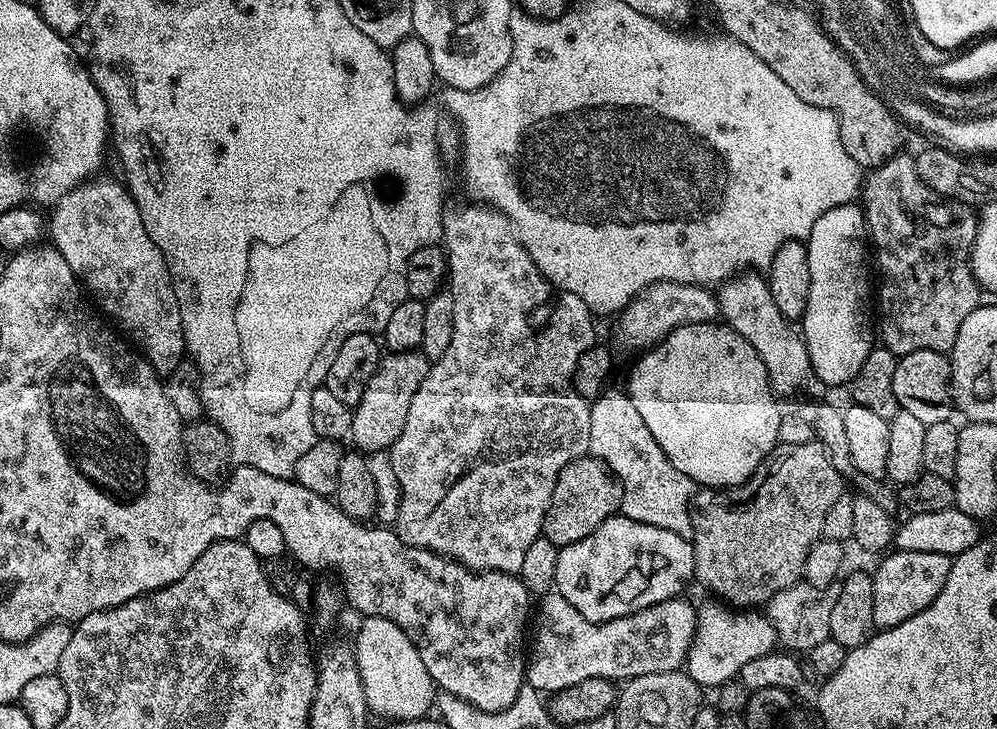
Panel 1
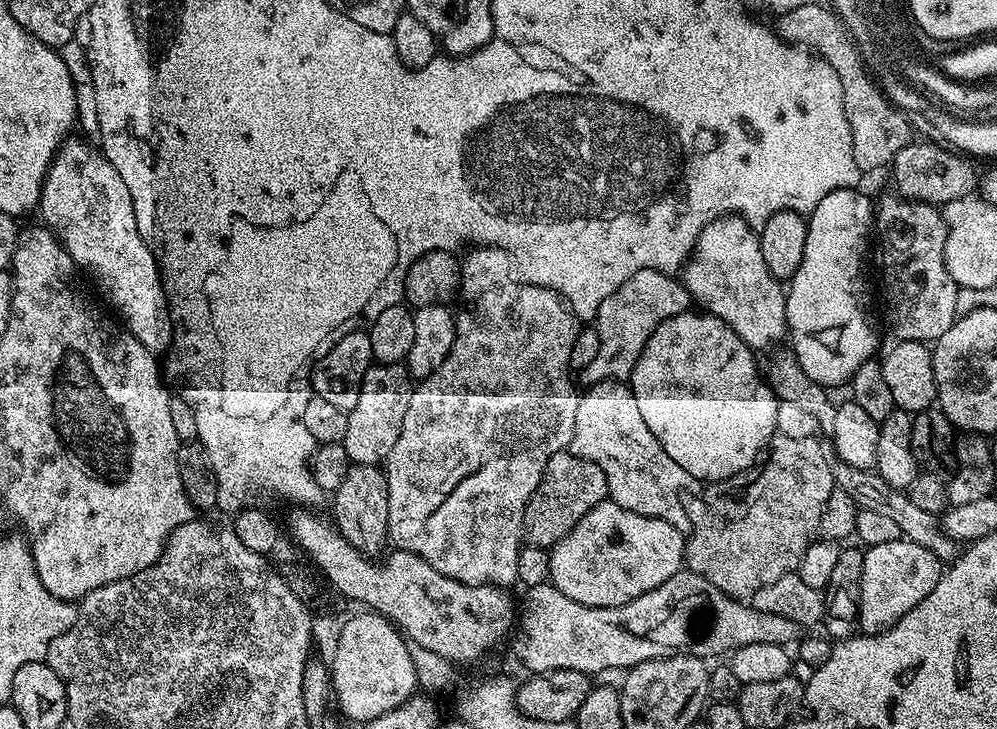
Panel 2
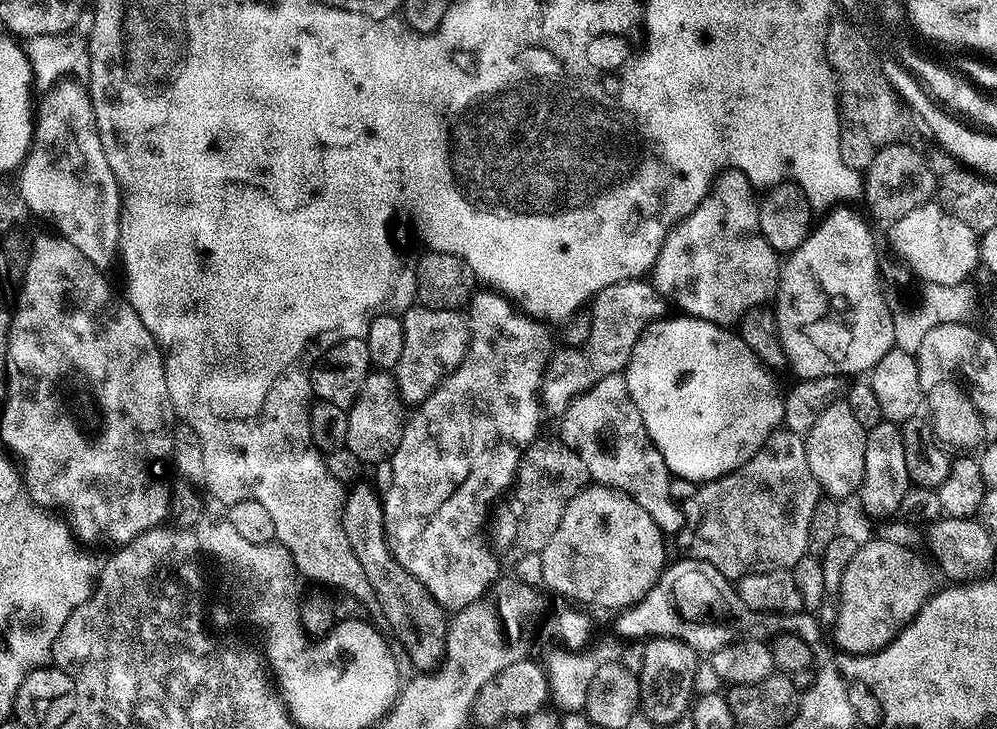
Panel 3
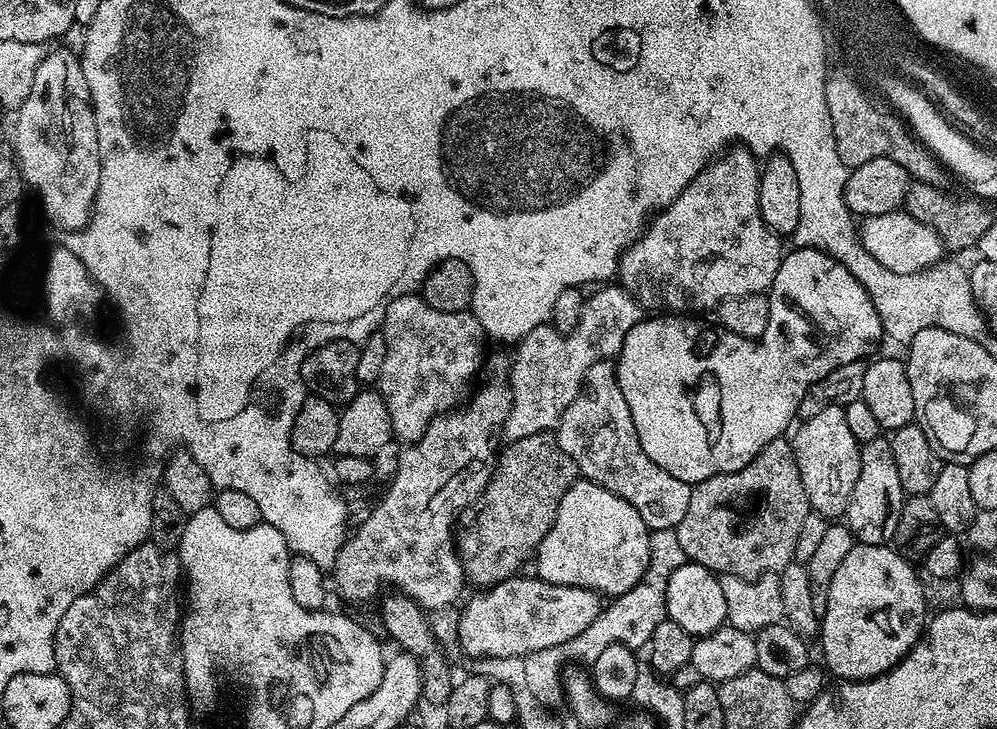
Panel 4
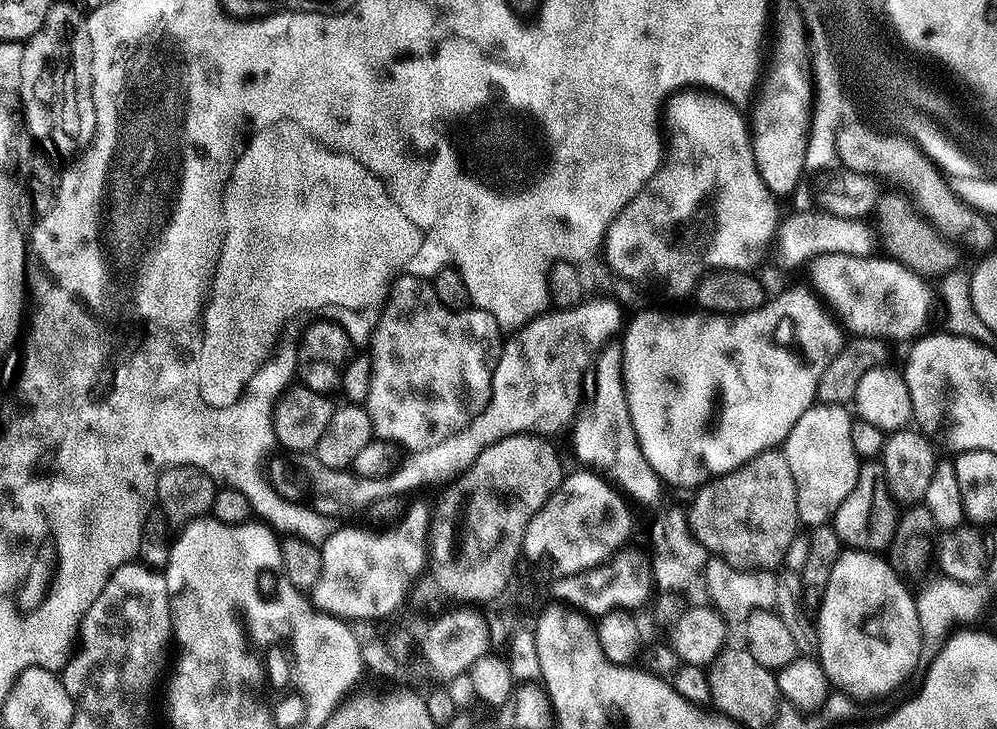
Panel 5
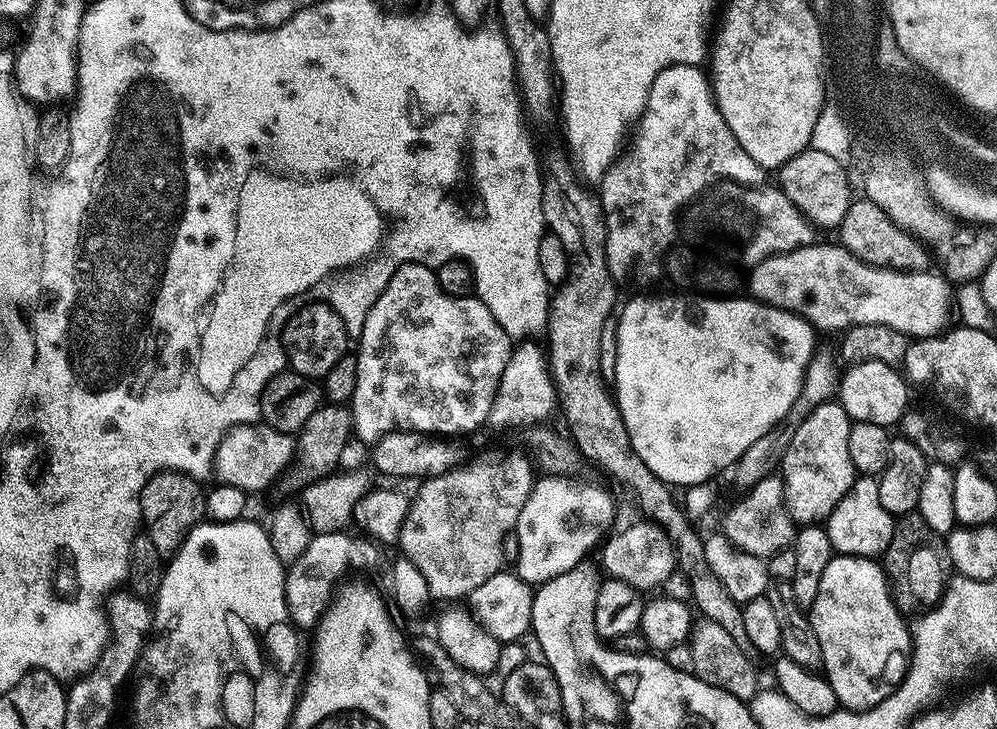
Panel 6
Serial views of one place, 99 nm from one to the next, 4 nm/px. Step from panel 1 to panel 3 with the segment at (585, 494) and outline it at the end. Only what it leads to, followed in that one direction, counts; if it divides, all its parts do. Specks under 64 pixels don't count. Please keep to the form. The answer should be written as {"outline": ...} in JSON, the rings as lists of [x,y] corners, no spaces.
{"outline":[[[559,438],[544,439],[537,439],[535,444],[531,444],[524,451],[520,458],[520,469],[516,471],[516,479],[510,491],[491,509],[486,536],[492,551],[501,561],[515,562],[524,555],[540,553],[546,542],[554,538],[554,530],[558,530],[558,522],[562,522],[562,514],[565,513],[568,503],[590,483],[586,462],[582,462],[582,458],[578,458],[574,450],[570,450]]]}

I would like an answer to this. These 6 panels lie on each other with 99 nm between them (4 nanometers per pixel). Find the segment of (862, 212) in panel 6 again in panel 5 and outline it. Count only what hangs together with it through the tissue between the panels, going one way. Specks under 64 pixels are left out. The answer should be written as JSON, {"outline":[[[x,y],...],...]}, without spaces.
{"outline":[[[895,190],[889,196],[883,196],[881,195],[874,204],[874,217],[876,216],[874,228],[879,239],[881,236],[885,246],[891,248],[895,259],[925,278],[933,278],[932,276],[944,278],[955,273],[961,249],[959,247],[956,249],[957,245],[951,239],[945,238],[940,229],[922,215],[920,208],[907,195]]]}

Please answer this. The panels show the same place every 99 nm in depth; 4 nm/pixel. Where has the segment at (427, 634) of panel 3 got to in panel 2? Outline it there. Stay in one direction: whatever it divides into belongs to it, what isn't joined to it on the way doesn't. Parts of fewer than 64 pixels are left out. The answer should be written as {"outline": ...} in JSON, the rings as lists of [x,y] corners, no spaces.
{"outline":[[[353,464],[346,470],[346,479],[342,481],[342,486],[338,486],[338,490],[331,493],[330,500],[332,500],[330,520],[342,534],[342,538],[346,538],[346,542],[350,542],[350,546],[357,548],[363,556],[379,557],[385,551],[384,544],[389,543],[390,506],[385,469],[374,464]]]}

